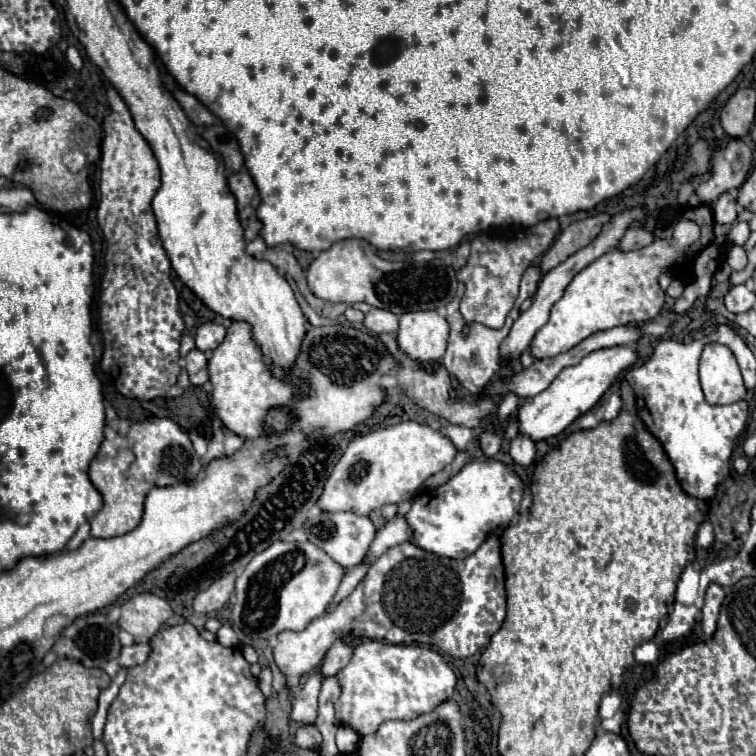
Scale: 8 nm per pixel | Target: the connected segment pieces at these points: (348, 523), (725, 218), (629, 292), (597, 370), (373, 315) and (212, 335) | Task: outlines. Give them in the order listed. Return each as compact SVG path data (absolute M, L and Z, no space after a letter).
M346 511L320 513L318 517L312 517L310 521L306 521L304 529L306 529L308 541L318 545L320 549L324 549L344 569L352 569L364 561L364 557L368 555L368 549L374 541L374 535L376 535L376 529L368 517L360 517L360 515L346 513Z
M724 193L718 197L718 201L712 207L716 223L734 223L738 217L738 203L736 197L730 193Z
M680 219L676 223L676 232L670 241L654 241L648 247L642 247L638 251L618 251L612 249L606 255L598 257L594 263L590 263L586 269L582 269L566 287L562 299L558 299L550 311L550 321L534 335L534 341L530 345L530 353L534 359L548 359L548 357L556 357L560 353L570 351L572 347L576 347L580 341L584 341L586 337L590 337L596 331L602 329L610 329L616 325L638 325L644 321L654 319L662 305L664 305L664 291L658 285L658 277L662 275L662 271L668 271L668 267L680 257L684 255L684 251L700 237L700 227L694 221Z
M620 345L620 347L594 351L586 355L578 365L562 369L548 389L544 389L542 393L524 401L518 407L516 411L518 431L522 435L528 435L532 441L546 441L550 437L560 435L576 417L590 411L598 403L598 399L606 393L606 389L612 385L612 381L618 377L618 373L634 365L634 361L636 361L636 349Z
M370 309L366 313L364 325L370 333L396 333L398 331L398 315L386 309Z
M204 323L196 331L196 349L214 351L226 337L226 329L220 323Z

